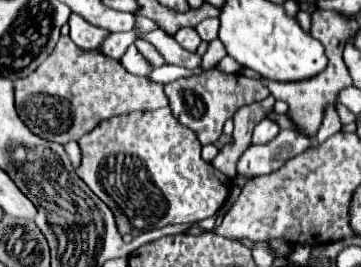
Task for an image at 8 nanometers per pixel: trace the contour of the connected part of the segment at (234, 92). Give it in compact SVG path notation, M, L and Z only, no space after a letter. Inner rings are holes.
M218 69L176 79L172 83L164 85L164 93L168 95L172 115L180 121L180 125L192 129L198 135L202 145L218 141L224 121L234 117L236 109L240 109L242 105L248 105L252 101L262 101L270 95L270 91L266 89L262 79L250 79L250 77L244 77L242 73L224 73Z

